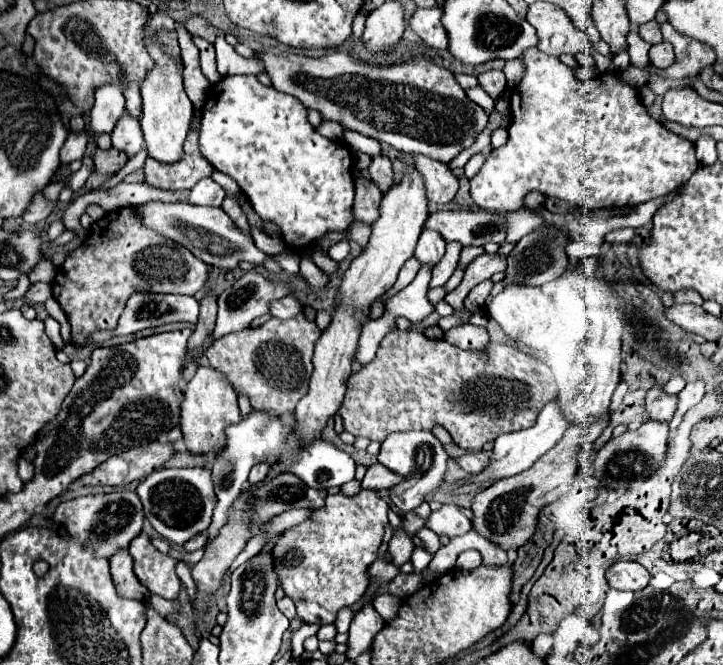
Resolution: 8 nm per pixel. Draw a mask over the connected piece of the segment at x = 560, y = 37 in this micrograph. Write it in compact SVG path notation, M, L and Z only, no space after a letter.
M532 3L526 15L528 23L540 37L538 49L546 55L576 55L578 51L590 51L590 39L584 31L572 25L572 19L552 3Z

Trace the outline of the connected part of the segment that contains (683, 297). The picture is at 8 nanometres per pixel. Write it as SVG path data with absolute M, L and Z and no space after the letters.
M680 289L674 293L674 301L676 303L696 303L696 305L702 305L702 297L698 297L698 293L694 289Z

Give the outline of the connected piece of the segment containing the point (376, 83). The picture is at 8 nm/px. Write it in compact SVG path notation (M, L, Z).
M270 47L254 57L264 63L274 89L298 97L326 121L336 121L350 131L388 143L398 151L420 153L450 163L488 125L488 113L466 97L452 71L426 57L412 57L394 65L370 65L350 51L304 57L280 51L278 47Z

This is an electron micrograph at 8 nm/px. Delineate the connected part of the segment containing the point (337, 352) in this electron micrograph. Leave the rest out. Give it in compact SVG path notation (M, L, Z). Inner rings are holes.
M338 307L332 315L332 323L322 333L320 341L316 341L314 349L314 373L310 379L310 391L304 399L296 405L296 427L294 431L302 437L320 437L320 431L324 429L326 421L334 417L344 401L346 395L346 383L352 375L352 361L358 349L358 339L362 333L362 327L370 321L370 315L356 309L356 307Z

